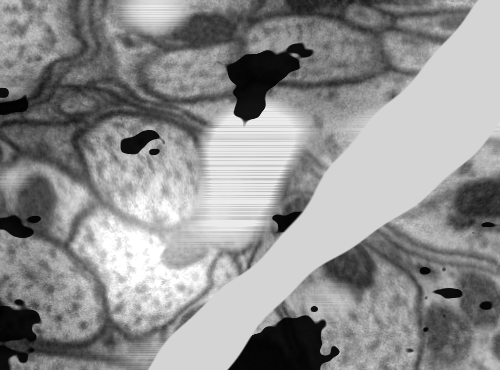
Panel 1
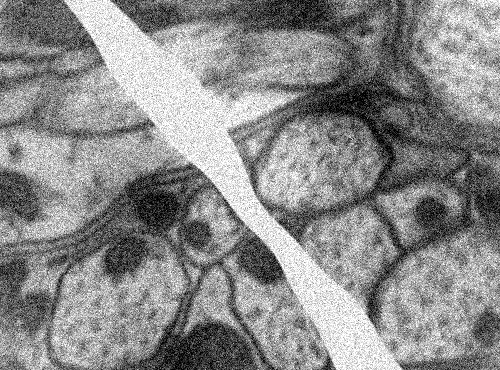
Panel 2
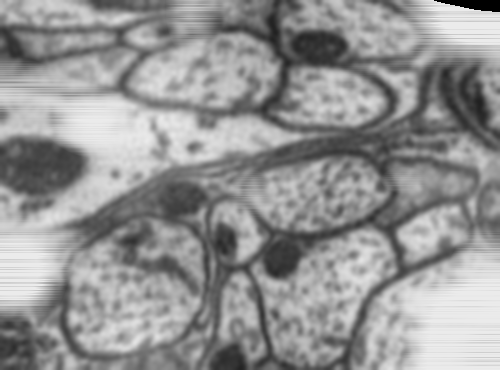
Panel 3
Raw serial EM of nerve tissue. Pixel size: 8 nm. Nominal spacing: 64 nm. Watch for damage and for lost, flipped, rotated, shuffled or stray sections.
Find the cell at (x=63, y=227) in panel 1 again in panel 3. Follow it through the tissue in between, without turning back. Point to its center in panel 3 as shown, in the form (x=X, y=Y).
(x=438, y=231)

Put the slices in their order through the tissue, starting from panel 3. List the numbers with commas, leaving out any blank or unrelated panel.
3, 2, 1

